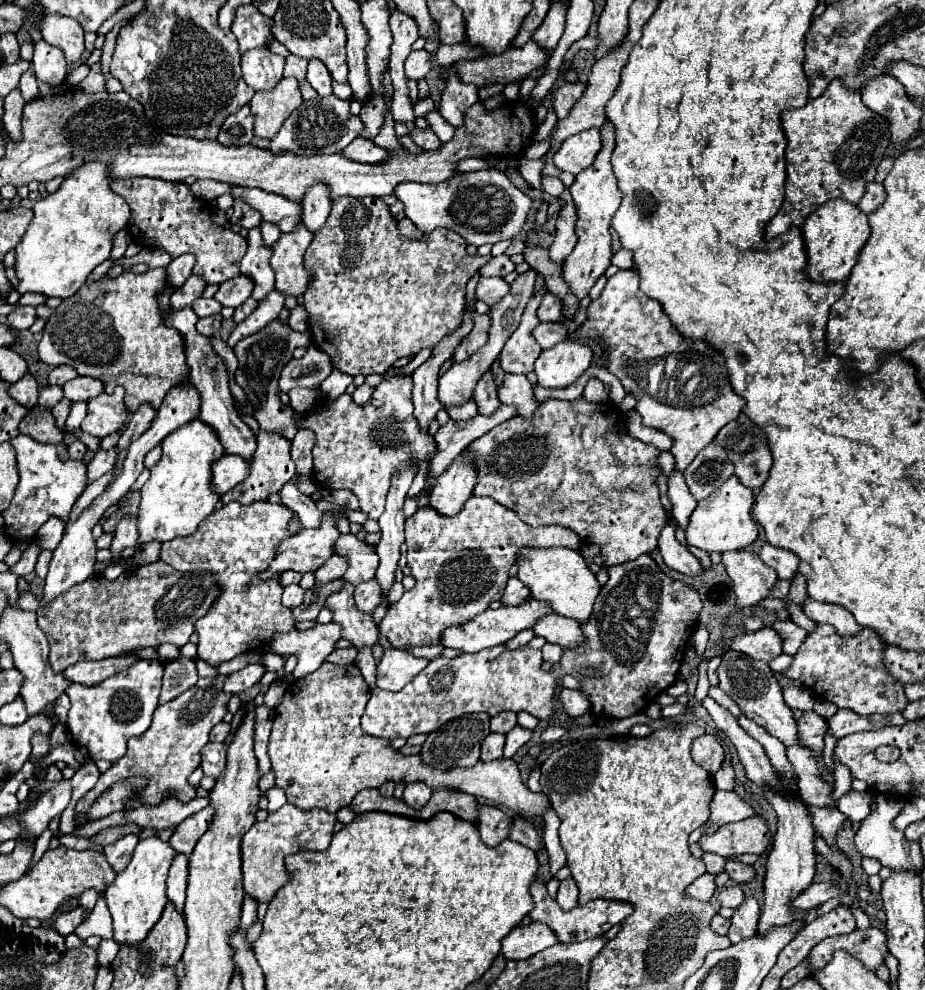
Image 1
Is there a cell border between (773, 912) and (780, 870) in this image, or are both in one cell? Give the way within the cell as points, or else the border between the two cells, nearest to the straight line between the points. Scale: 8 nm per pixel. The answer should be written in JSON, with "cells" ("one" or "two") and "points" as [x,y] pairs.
{"cells":"one","points":[[779,891]]}

